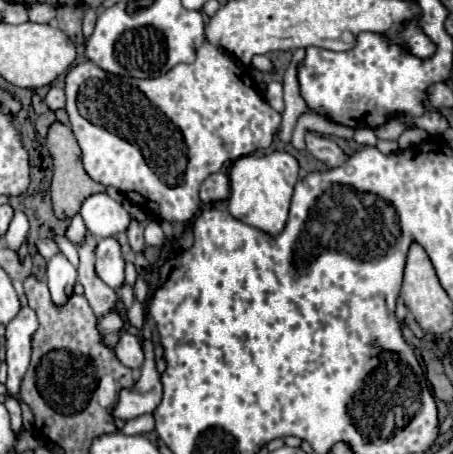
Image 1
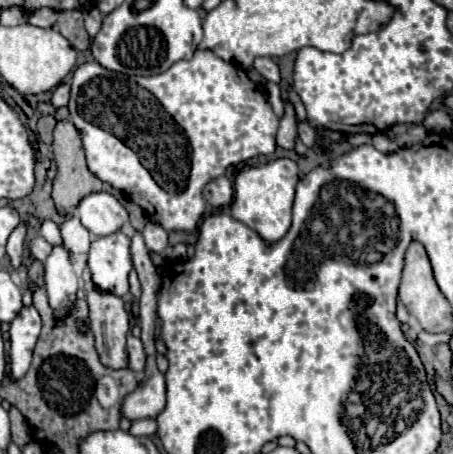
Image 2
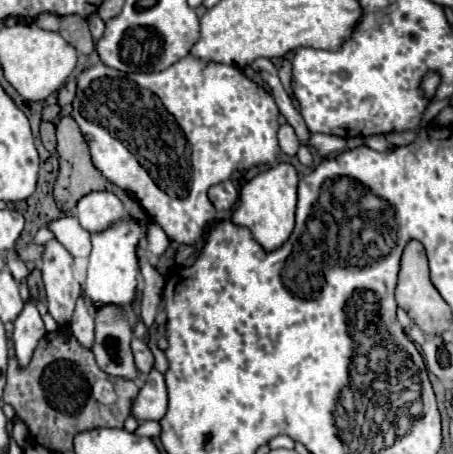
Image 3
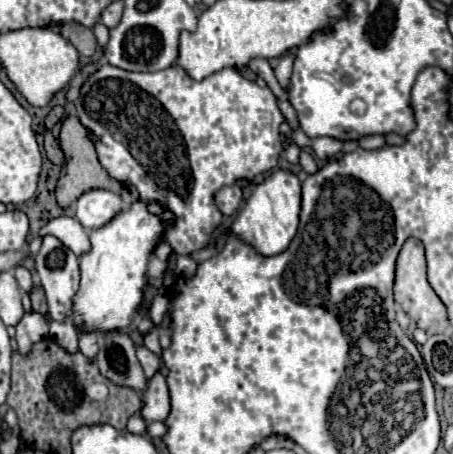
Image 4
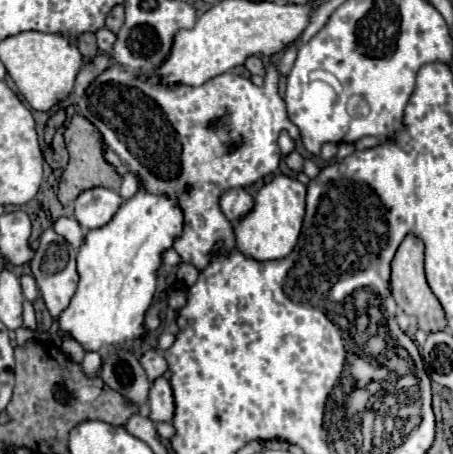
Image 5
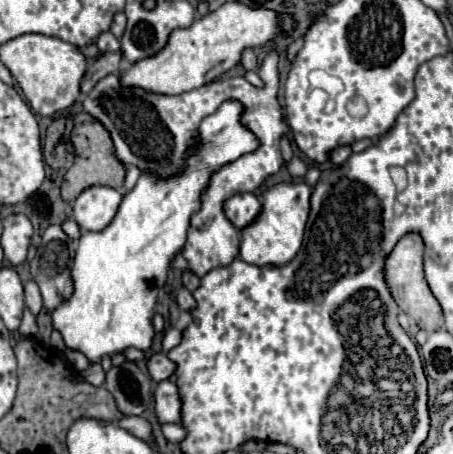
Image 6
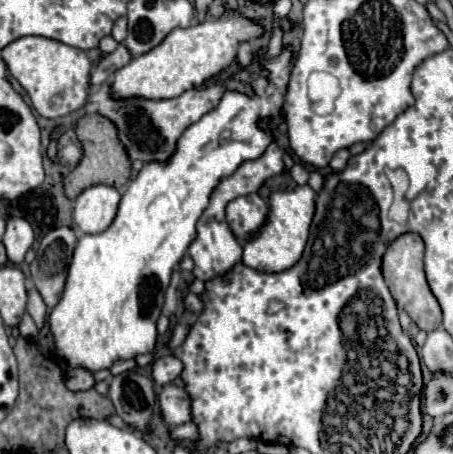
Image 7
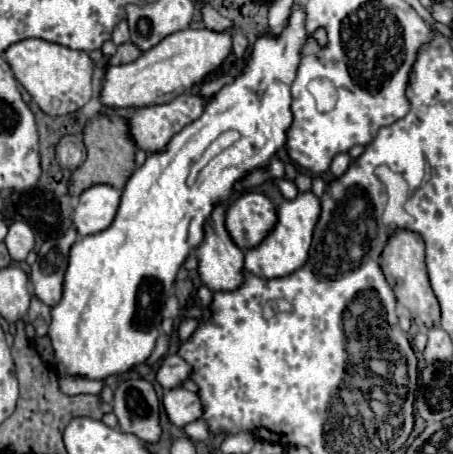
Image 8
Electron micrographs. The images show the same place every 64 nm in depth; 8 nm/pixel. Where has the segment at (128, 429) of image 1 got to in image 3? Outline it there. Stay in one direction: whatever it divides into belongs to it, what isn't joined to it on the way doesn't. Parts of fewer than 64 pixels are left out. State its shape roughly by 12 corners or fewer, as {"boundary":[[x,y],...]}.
{"boundary":[[142,422],[136,434],[154,438],[160,434],[158,422]]}

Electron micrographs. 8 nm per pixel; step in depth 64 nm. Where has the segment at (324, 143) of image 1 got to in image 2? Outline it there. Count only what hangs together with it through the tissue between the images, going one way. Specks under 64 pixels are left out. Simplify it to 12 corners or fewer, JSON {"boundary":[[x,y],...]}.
{"boundary":[[296,120],[298,136],[308,148],[318,144],[316,130],[308,122]]}

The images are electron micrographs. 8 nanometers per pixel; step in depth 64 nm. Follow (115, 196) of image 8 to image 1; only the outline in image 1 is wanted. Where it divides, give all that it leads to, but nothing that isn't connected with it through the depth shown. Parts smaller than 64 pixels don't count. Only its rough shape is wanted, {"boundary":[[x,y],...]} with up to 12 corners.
{"boundary":[[92,194],[80,214],[96,238],[126,232],[130,216],[108,194]]}

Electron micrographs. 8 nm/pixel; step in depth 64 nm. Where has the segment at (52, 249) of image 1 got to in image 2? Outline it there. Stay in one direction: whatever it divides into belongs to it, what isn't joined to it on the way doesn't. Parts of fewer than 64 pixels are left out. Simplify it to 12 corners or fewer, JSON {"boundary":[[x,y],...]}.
{"boundary":[[40,236],[32,240],[34,250],[30,258],[44,262],[50,254],[50,246]]}

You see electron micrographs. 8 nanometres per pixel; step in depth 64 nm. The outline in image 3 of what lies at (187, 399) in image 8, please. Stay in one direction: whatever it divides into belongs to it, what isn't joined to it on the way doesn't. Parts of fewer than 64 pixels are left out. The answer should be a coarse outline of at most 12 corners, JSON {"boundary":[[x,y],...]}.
{"boundary":[[154,368],[134,400],[138,422],[168,410],[164,376]]}

